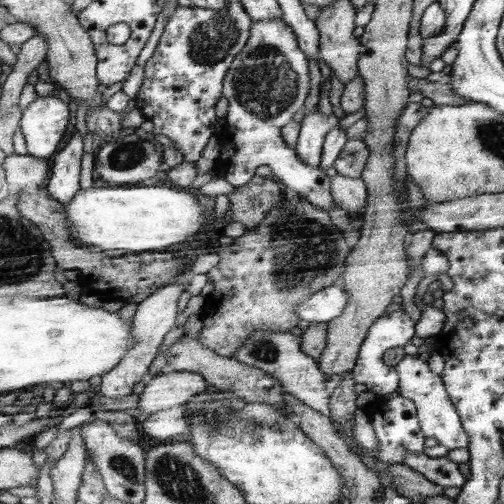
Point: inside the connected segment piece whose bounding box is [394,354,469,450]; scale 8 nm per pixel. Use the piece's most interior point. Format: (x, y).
(436, 412)

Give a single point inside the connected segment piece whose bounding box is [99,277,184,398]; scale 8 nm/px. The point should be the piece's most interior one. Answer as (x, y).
(154, 317)

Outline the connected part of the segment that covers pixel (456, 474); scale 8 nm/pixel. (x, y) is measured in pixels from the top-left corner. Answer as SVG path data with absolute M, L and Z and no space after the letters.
M405 452L402 464L413 468L434 484L462 486L466 482L458 463L446 457L430 457L422 452Z

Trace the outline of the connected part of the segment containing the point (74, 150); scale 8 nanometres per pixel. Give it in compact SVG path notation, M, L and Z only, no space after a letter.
M78 130L66 147L62 148L52 159L46 191L62 205L74 199L80 188L80 162L83 154L83 138Z

